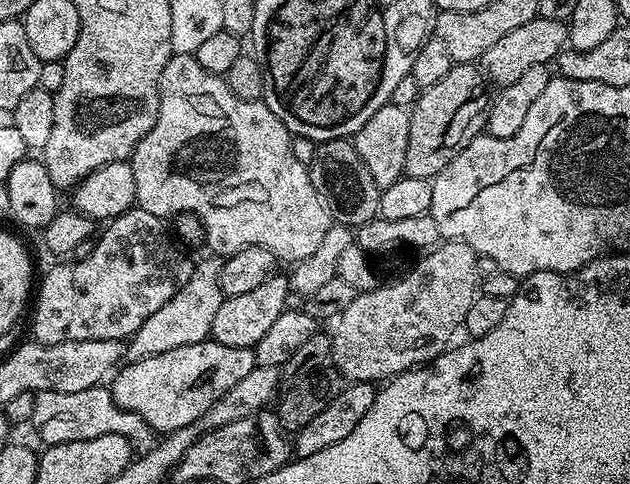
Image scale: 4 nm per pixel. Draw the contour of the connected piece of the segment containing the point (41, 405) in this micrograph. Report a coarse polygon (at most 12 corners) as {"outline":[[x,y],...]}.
{"outline":[[110,388],[35,393],[29,425],[44,446],[125,435],[153,444]]}

